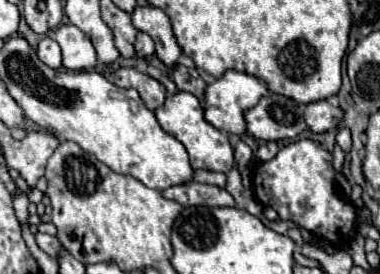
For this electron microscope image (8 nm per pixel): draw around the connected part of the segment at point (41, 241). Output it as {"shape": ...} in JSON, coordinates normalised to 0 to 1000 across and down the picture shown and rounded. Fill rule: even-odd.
{"shape":[[[92,847],[92,883],[97,898],[124,920],[134,942],[150,942],[155,912],[161,912],[161,891],[150,876],[150,861],[129,861],[129,854],[113,854],[113,847]]]}

